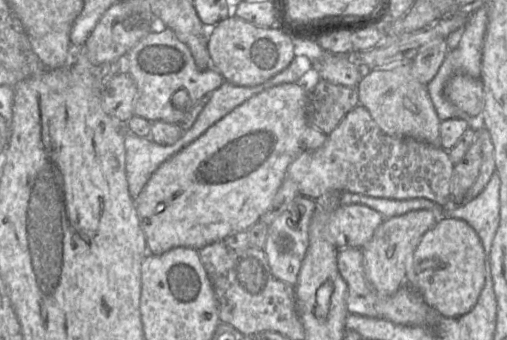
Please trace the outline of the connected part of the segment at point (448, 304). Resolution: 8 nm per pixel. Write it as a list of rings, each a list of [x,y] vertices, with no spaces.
[[[443,216],[414,250],[406,283],[444,317],[460,317],[476,304],[485,281],[486,255],[480,238],[464,220]]]

